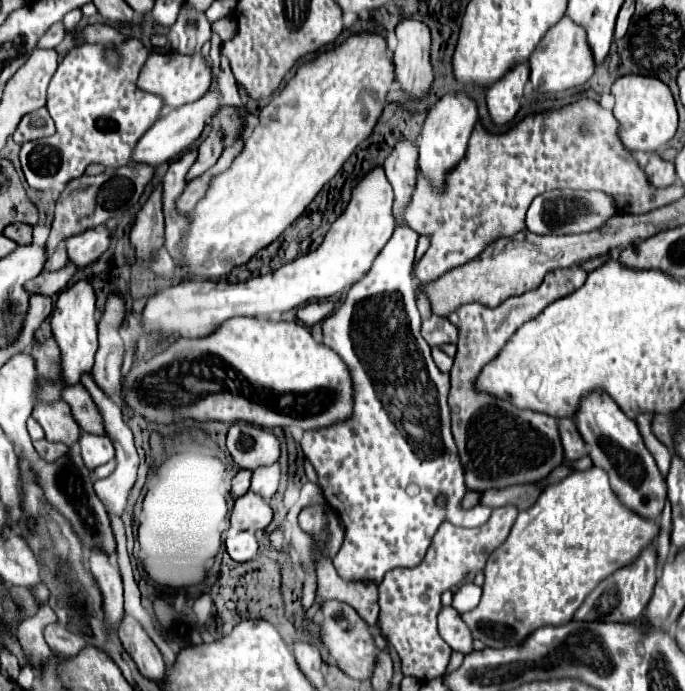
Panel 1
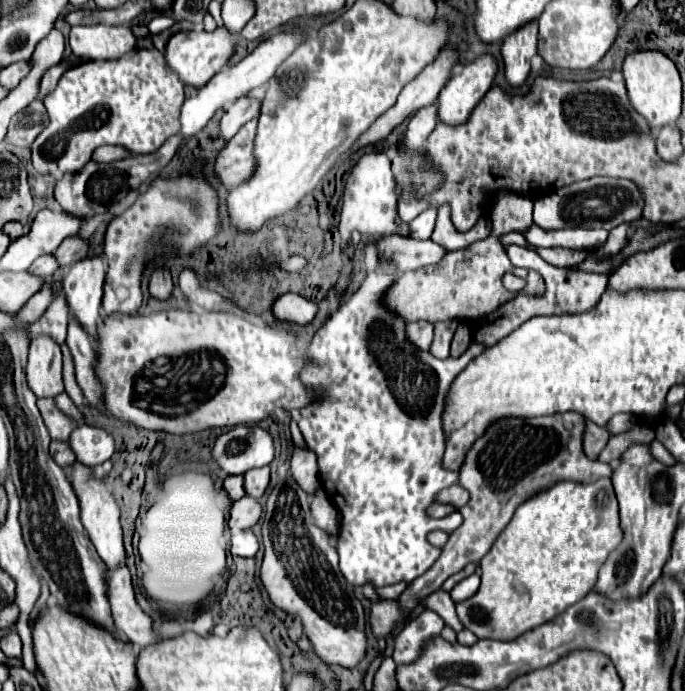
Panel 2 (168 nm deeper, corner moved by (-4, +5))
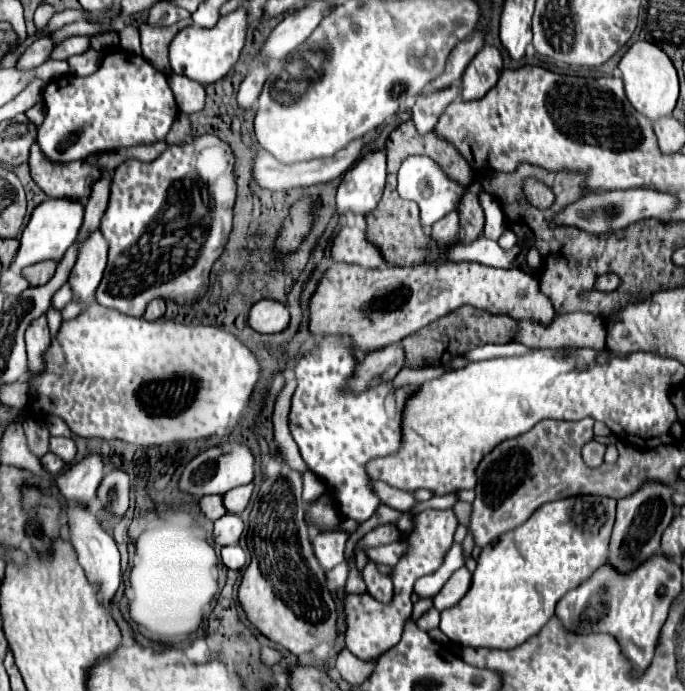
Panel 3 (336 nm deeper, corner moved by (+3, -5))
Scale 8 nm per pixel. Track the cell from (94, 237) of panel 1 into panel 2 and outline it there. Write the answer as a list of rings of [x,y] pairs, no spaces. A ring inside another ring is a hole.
[[[70,236],[56,250],[56,260],[60,266],[72,266],[76,260],[84,260],[84,240],[80,236]]]

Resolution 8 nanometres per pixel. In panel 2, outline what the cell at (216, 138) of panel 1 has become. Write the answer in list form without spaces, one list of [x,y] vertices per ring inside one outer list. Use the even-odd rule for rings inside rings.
[[[238,98],[230,108],[226,108],[222,120],[220,120],[220,138],[228,142],[248,120],[258,116],[260,102],[256,98]]]

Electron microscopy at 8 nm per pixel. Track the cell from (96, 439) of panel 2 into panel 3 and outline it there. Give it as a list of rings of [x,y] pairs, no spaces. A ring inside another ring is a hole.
[[[55,436],[49,438],[49,450],[53,454],[57,454],[59,458],[63,458],[63,462],[67,462],[67,464],[73,462],[75,452],[77,452],[75,442],[71,438],[55,438]]]

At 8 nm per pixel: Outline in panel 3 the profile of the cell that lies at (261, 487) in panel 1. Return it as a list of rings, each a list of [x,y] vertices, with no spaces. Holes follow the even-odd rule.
[[[245,484],[245,486],[239,486],[235,490],[229,490],[225,496],[223,496],[223,506],[229,514],[241,514],[251,498],[251,492],[253,492],[253,484]]]

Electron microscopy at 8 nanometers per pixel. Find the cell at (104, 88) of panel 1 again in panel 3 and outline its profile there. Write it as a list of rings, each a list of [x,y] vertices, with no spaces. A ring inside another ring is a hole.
[[[113,50],[99,70],[89,76],[65,74],[45,86],[45,120],[37,142],[43,154],[53,162],[83,160],[91,152],[109,152],[135,144],[153,144],[163,140],[177,114],[177,104],[167,76],[155,70],[143,56]]]

